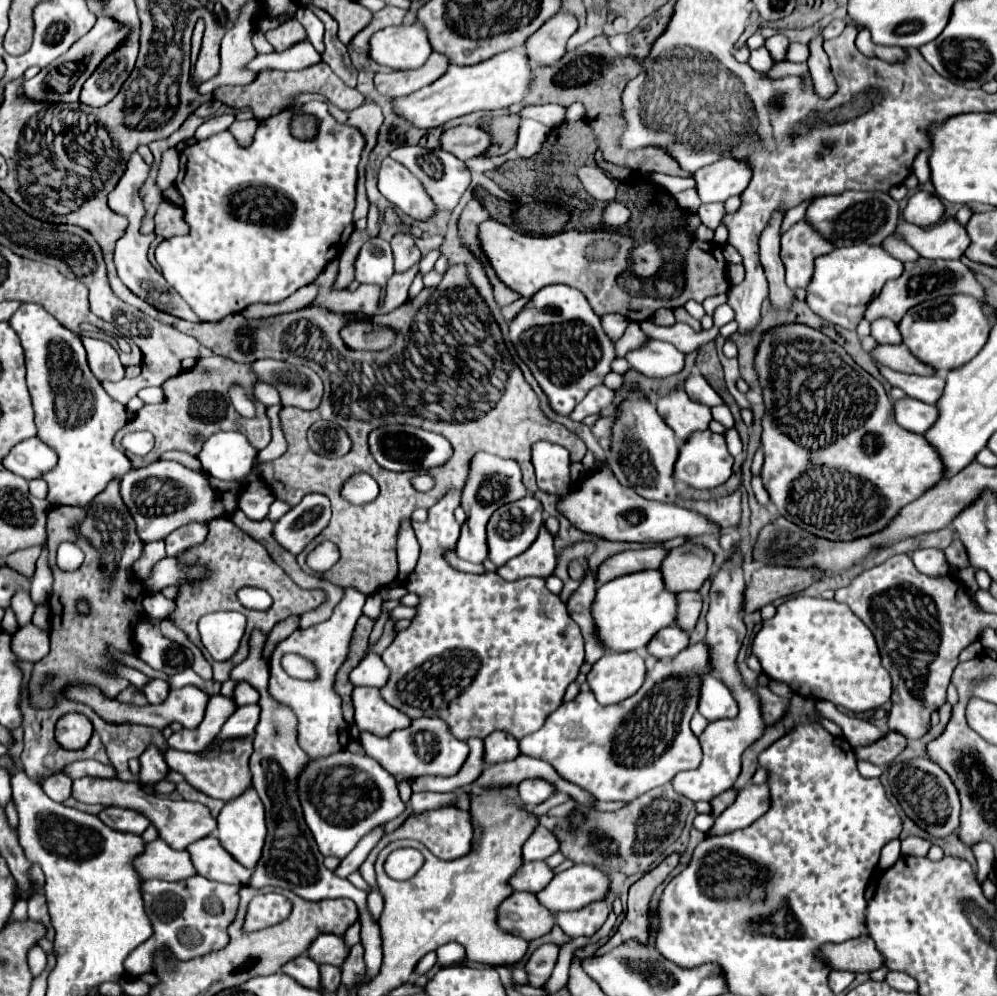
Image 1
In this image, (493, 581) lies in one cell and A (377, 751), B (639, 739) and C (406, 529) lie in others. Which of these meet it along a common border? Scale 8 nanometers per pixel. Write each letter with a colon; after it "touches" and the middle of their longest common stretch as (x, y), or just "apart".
A: touches (447, 727)
B: touches (542, 724)
C: touches (420, 551)

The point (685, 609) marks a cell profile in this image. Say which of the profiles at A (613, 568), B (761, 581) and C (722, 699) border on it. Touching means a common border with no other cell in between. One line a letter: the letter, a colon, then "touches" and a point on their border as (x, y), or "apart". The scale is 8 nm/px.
A: apart
B: apart
C: apart

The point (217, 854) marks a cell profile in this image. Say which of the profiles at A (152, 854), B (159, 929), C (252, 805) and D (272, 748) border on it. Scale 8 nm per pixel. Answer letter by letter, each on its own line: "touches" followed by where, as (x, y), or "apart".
A: touches (191, 861)
B: touches (213, 879)
C: touches (231, 853)
D: touches (250, 877)

